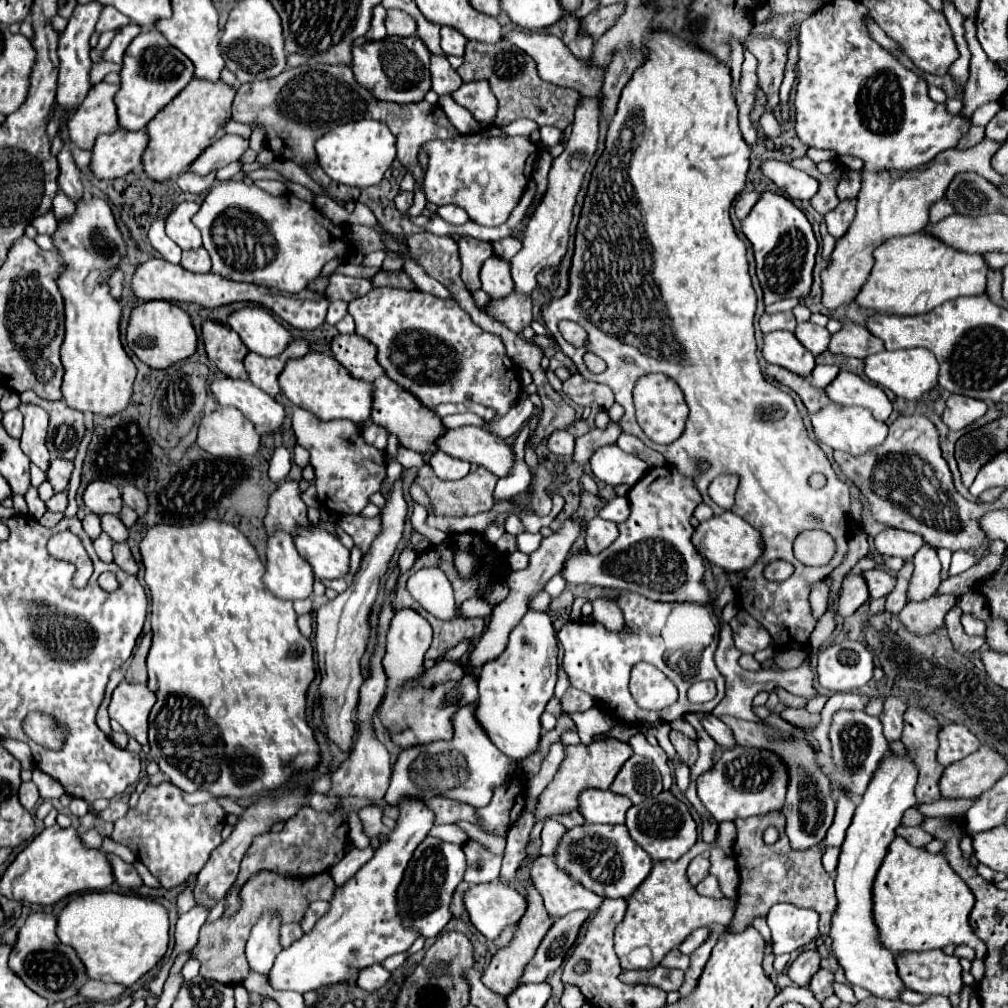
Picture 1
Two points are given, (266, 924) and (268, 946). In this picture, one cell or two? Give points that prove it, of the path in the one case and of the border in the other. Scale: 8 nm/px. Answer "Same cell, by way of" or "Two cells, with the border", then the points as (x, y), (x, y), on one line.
Same cell, by way of (267, 935)

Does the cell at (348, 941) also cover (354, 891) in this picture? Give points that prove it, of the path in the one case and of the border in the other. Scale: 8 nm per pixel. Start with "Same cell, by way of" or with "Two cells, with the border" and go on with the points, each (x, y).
Same cell, by way of (363, 917)

